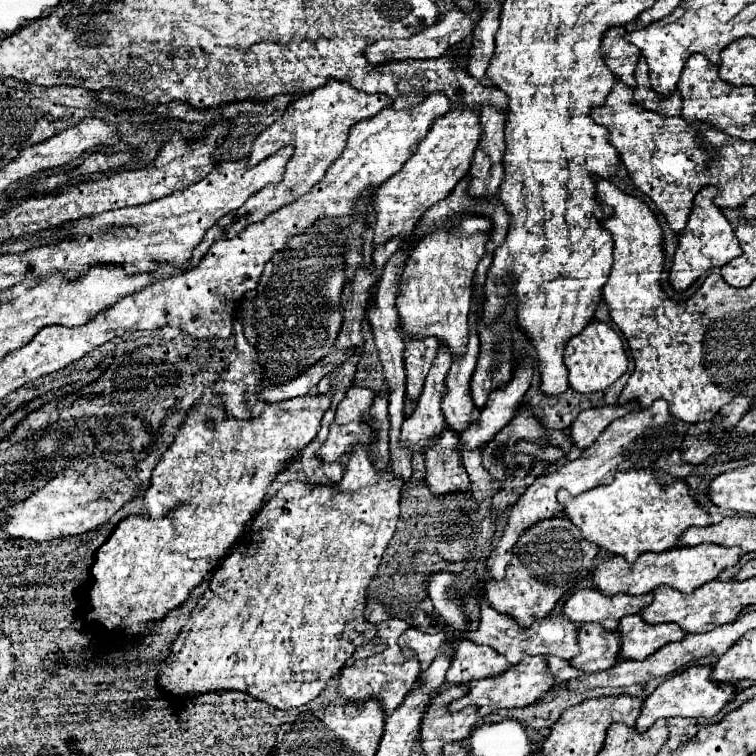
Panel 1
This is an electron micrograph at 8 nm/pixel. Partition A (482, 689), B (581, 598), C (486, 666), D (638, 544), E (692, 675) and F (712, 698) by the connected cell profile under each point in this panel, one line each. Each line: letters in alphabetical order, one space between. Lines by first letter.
A
B
C
D
E F

